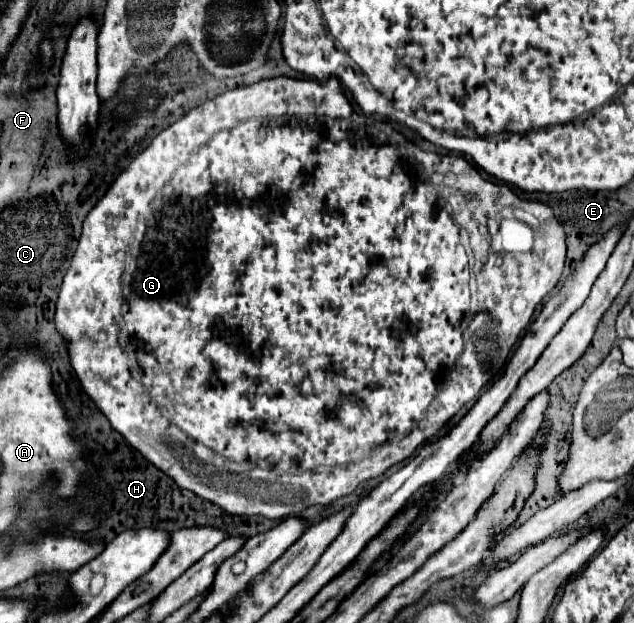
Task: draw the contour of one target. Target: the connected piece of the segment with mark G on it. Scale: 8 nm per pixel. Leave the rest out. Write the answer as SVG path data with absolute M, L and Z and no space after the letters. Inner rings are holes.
M335 77L329 81L265 79L249 87L225 91L191 109L177 123L161 131L113 181L95 209L89 211L79 247L59 291L55 329L65 339L71 367L91 401L115 431L181 489L189 489L229 513L265 515L269 519L299 515L309 505L327 505L337 497L349 495L369 479L383 475L391 465L411 457L423 441L433 437L443 423L481 393L495 367L507 361L511 347L517 343L521 331L527 329L535 307L557 285L563 273L565 233L549 205L521 199L507 185L483 179L461 155L427 153L399 135L391 125L369 123L353 109ZM513 205L537 217L539 239L529 253L505 255L503 265L495 269L490 242L479 231L479 225L485 225L487 217L501 219L503 211L511 211ZM469 235L476 235L476 242L469 242ZM493 295L499 297L497 303ZM489 351L495 355L489 363L491 367L483 363ZM201 445L213 451L211 457L199 455Z

